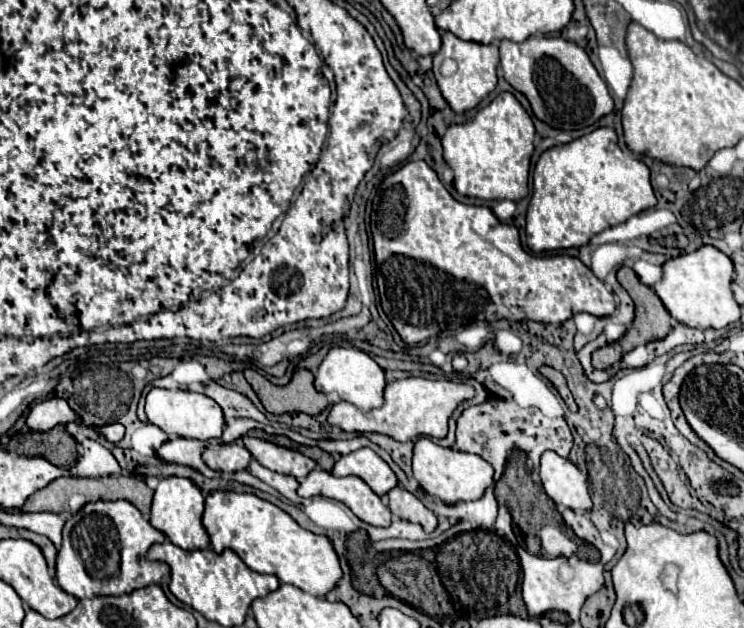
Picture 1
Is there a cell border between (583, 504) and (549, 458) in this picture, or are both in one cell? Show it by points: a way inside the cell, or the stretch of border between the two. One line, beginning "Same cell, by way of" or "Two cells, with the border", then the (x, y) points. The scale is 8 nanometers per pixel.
Same cell, by way of (565, 482)

